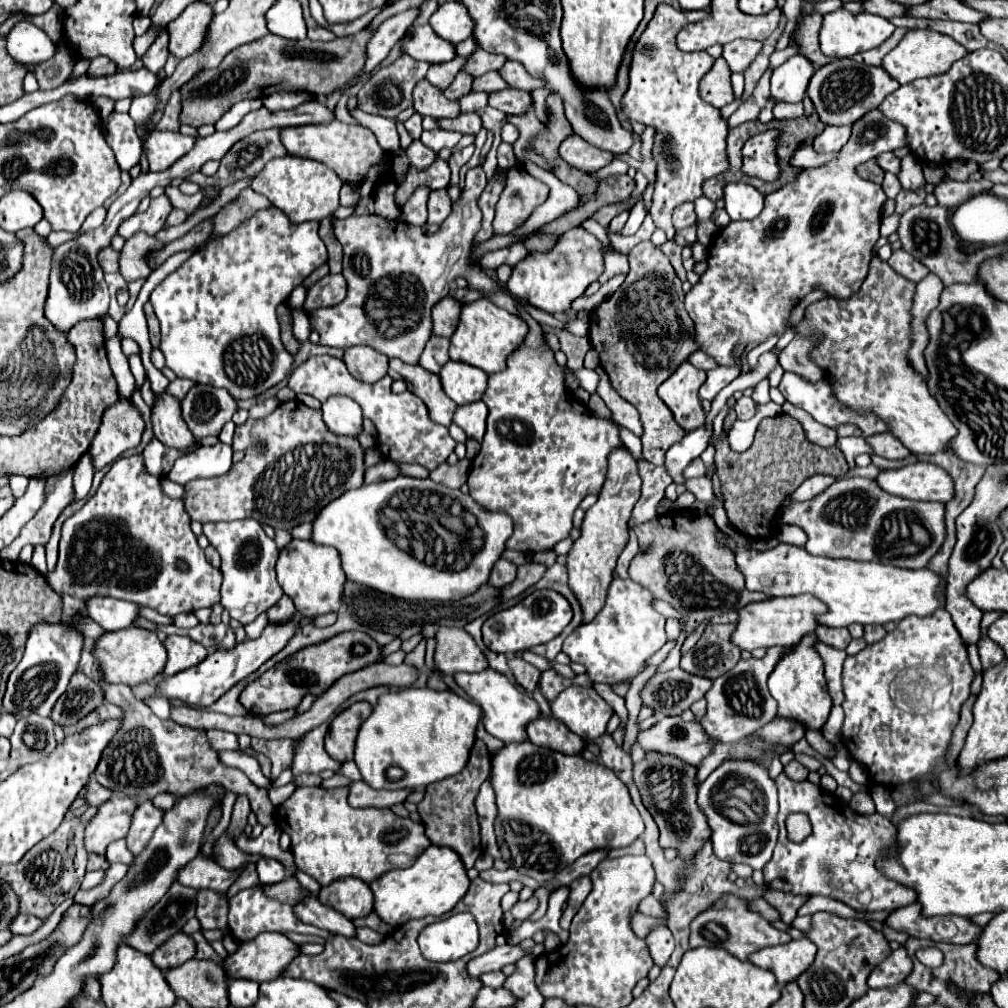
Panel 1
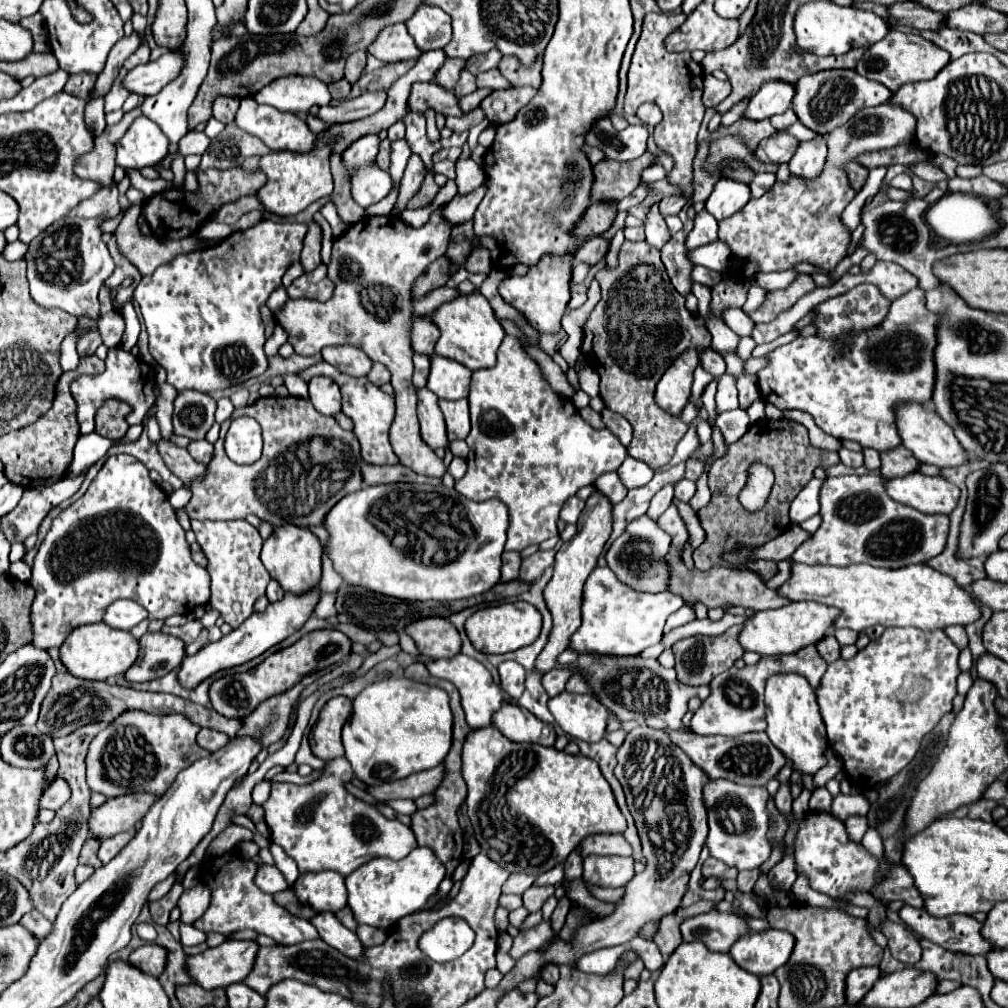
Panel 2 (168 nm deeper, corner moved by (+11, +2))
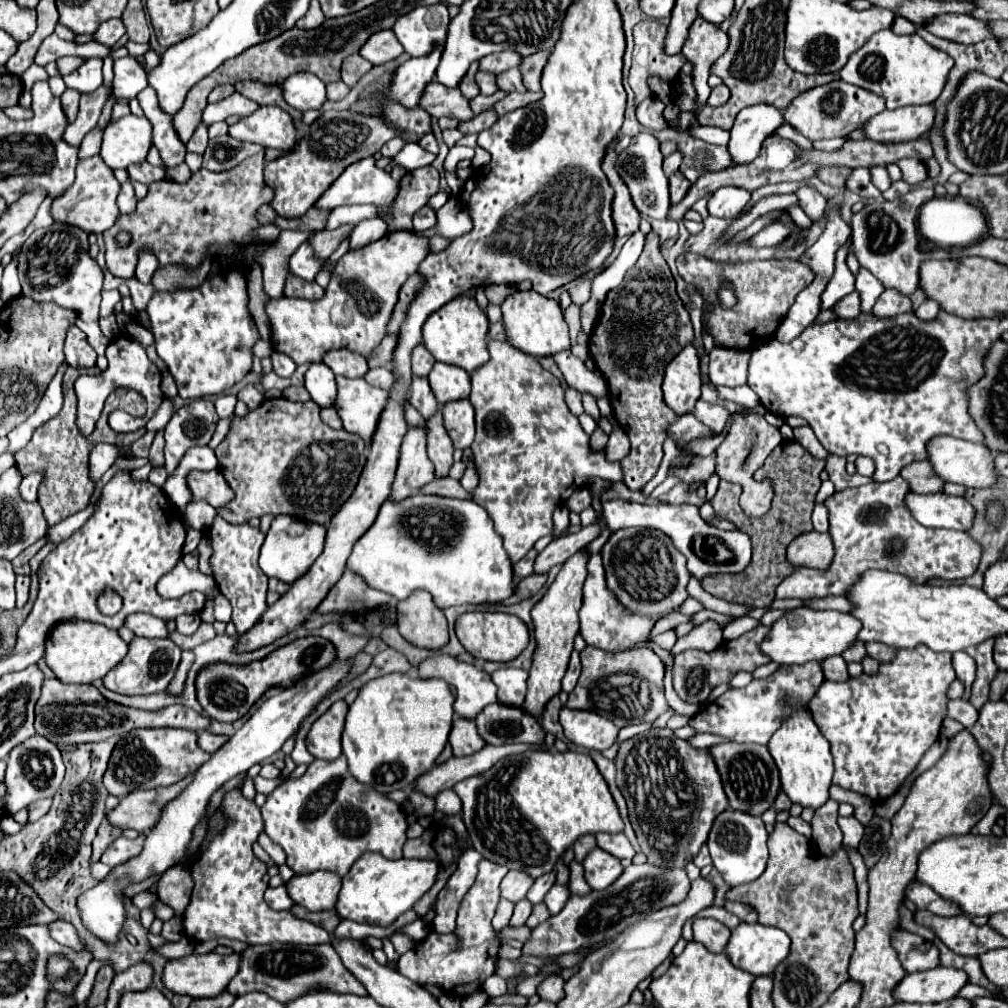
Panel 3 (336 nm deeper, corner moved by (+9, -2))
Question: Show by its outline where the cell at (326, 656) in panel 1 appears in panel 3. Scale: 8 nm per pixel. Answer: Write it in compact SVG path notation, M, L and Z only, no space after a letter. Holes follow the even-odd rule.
M302 637L284 647L278 647L268 657L260 661L252 661L248 665L230 665L230 663L212 663L206 665L196 675L196 695L202 709L210 719L232 723L244 717L250 707L262 697L262 693L270 687L290 687L294 679L302 675L310 675L312 671L320 671L336 659L334 645L322 637Z

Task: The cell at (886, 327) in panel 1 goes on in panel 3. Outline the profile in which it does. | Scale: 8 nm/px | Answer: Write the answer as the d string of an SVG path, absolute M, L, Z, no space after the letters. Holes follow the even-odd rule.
M954 437L930 439L928 455L930 455L930 463L934 471L944 481L958 483L958 485L972 487L972 489L988 489L988 487L994 487L998 481L998 473L994 467L994 453L982 443L970 443L970 441L954 439Z

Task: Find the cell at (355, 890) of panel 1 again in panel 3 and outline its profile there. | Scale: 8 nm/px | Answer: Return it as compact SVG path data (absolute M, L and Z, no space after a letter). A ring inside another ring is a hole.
M328 871L294 875L286 883L286 891L294 903L306 907L308 911L334 909L340 891L340 877Z

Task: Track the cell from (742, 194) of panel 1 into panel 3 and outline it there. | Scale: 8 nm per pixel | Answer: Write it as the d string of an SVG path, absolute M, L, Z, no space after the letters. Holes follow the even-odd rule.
M722 187L708 199L708 213L712 217L734 217L738 215L744 205L750 201L750 193L742 191L740 187Z

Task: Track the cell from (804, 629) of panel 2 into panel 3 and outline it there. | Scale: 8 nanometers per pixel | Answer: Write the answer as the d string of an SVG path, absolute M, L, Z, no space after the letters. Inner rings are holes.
M800 607L788 611L782 619L778 619L772 625L770 635L762 641L762 651L780 665L824 661L828 657L842 655L846 649L850 649L858 639L860 629L862 623L854 615L840 613L840 611L814 611L810 607Z

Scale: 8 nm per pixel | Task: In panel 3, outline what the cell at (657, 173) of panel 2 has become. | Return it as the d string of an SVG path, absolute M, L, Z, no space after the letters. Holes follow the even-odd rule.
M674 151L672 155L668 155L664 159L664 171L666 171L666 175L670 177L672 173L676 173L678 167L680 167L680 163L682 163L682 153L680 151Z

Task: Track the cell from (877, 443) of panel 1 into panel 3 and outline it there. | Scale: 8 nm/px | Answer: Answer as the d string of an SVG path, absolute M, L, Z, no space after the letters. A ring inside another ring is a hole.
M914 461L910 467L904 467L900 475L910 483L914 493L932 495L944 491L944 481L934 473L930 461Z

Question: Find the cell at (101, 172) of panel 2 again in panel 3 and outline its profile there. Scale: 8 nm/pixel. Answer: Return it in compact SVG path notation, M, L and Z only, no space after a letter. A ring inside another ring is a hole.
M94 155L90 159L82 159L82 161L78 161L78 167L76 167L74 185L52 201L50 215L54 221L80 227L88 235L90 233L94 233L94 235L104 233L106 229L110 229L116 223L116 219L120 215L120 211L116 207L118 191L120 191L120 183L116 181L112 169L106 167L106 163L102 163L100 155Z

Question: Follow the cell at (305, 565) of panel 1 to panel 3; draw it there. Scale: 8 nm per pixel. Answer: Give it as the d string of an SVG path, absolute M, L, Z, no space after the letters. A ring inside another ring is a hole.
M290 515L274 517L272 527L270 527L266 541L262 545L262 551L260 551L260 569L268 577L282 579L288 585L294 583L296 579L300 579L310 569L310 565L322 553L324 535L326 535L326 527L320 523L306 523L306 521L294 519Z

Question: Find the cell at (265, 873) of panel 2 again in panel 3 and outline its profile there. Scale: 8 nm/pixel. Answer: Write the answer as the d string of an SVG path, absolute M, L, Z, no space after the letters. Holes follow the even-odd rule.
M284 887L266 889L264 899L266 899L266 903L268 903L272 909L276 909L276 911L288 911L288 909L292 909L292 905L294 905L294 901L290 899L290 895L286 893Z

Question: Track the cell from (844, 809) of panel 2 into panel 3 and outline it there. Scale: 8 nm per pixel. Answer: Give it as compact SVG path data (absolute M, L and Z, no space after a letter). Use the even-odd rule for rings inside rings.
M840 817L838 825L840 825L842 833L844 833L842 845L848 847L848 849L856 849L858 843L860 843L860 839L862 839L862 835L864 835L862 823L858 823L856 817Z

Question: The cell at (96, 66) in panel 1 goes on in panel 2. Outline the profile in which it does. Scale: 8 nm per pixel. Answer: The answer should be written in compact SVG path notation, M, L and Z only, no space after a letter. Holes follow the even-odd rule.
M74 73L70 75L64 91L76 95L76 97L82 97L82 99L88 99L94 83L96 83L96 77L98 75L90 75L90 73Z

